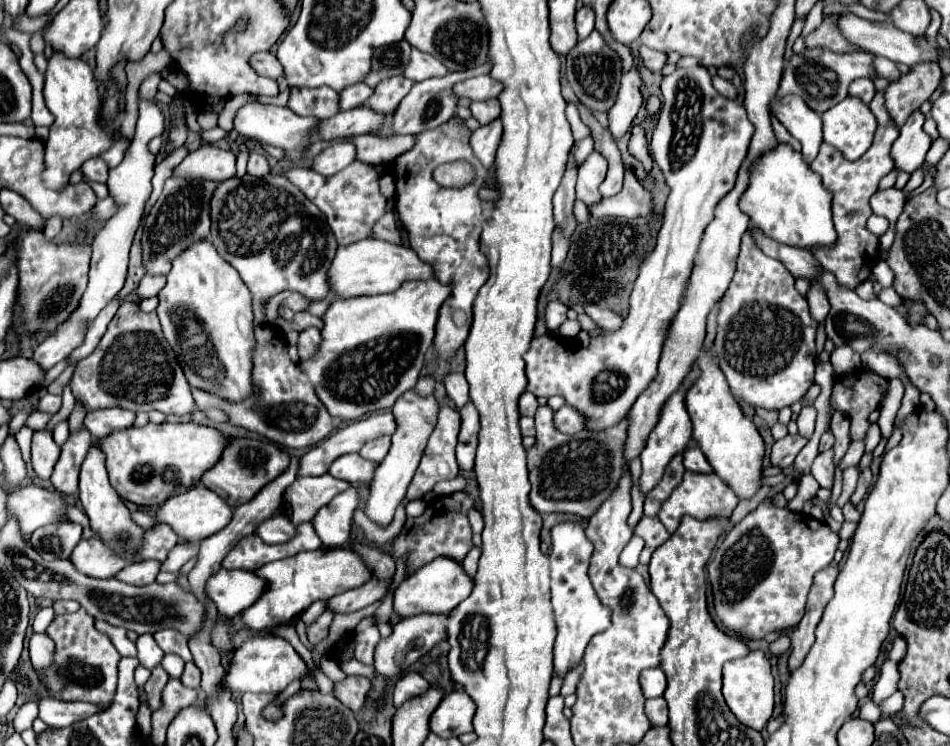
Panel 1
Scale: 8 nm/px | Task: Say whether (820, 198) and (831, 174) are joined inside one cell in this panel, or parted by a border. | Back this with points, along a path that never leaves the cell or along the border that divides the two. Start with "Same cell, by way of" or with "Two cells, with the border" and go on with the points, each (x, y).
Two cells, with the border (809, 249), (816, 246), (831, 246), (837, 242), (837, 232), (831, 211), (832, 193), (822, 184), (822, 179), (811, 169), (811, 165)

